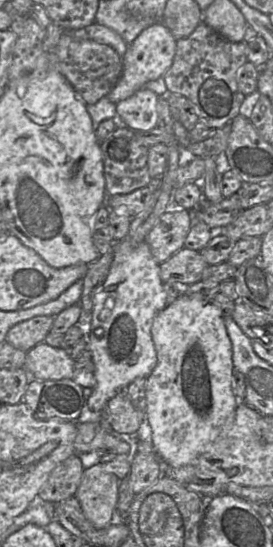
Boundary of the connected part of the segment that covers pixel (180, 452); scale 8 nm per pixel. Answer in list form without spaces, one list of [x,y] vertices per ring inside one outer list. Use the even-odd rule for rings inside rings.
[[[180,294],[153,319],[151,336],[157,363],[146,378],[146,419],[151,428],[151,439],[159,459],[171,467],[191,464],[214,441],[226,421],[233,421],[239,400],[232,389],[232,344],[224,316],[217,305],[201,297]]]

